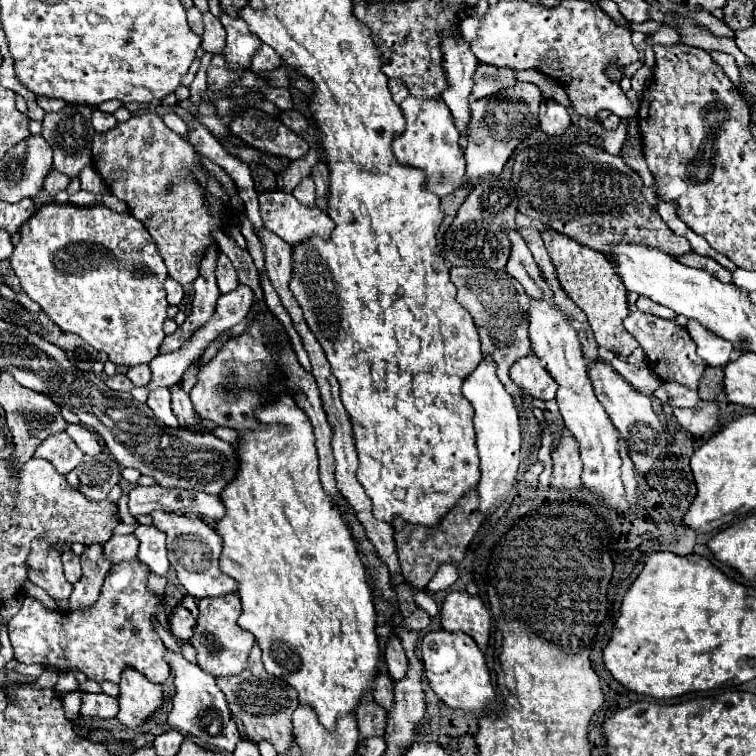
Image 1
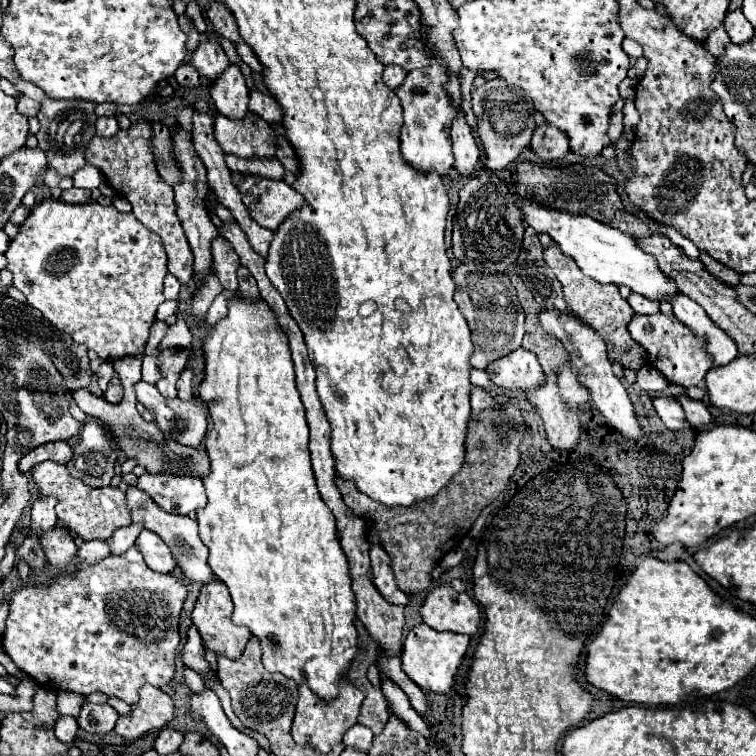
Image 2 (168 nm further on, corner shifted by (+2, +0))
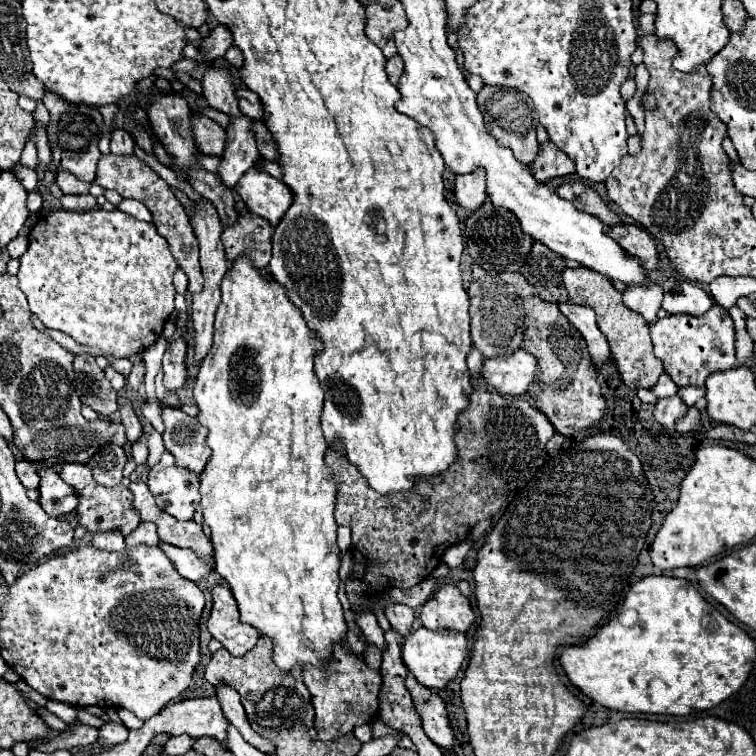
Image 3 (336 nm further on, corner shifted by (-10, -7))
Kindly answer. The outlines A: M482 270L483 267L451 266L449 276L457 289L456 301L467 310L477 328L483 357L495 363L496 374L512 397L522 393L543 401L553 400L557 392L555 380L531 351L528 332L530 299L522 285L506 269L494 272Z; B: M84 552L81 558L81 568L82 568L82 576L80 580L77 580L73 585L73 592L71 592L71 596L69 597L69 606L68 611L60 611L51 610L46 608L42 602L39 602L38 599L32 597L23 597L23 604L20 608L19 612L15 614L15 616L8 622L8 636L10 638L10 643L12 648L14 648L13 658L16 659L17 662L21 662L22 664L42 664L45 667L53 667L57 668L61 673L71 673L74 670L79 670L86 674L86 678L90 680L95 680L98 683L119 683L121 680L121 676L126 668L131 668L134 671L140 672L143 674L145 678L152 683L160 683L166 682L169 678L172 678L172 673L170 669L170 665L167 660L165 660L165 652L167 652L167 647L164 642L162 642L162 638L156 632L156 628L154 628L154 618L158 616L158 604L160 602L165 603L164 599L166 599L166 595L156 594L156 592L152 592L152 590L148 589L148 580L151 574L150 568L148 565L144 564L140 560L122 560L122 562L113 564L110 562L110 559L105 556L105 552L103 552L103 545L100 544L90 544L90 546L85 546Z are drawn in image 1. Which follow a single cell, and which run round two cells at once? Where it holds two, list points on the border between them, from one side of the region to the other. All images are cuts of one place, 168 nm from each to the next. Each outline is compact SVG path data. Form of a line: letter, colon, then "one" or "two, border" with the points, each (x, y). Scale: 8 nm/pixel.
A: two, border (530, 350), (527, 354), (516, 360), (508, 371), (509, 377), (522, 392)
B: two, border (112, 563), (103, 577), (97, 598), (83, 608), (69, 610)

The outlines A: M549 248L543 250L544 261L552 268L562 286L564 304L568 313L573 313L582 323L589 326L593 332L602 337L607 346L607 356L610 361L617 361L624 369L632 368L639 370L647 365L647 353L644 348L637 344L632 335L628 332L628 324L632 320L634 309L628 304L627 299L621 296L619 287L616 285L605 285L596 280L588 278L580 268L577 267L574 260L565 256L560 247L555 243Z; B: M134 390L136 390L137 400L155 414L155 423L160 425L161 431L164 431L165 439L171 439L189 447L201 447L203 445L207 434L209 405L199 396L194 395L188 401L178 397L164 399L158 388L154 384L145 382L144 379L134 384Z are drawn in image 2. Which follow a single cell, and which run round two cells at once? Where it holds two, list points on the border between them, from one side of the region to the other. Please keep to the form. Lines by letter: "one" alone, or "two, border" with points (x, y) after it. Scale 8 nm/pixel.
A: one
B: one

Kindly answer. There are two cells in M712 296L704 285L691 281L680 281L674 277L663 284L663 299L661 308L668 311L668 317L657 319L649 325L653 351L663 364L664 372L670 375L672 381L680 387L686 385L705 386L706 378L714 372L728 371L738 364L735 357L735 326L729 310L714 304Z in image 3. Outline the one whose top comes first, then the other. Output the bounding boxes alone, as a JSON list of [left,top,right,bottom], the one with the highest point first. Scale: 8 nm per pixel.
[[661,277,714,315],[649,304,738,387]]

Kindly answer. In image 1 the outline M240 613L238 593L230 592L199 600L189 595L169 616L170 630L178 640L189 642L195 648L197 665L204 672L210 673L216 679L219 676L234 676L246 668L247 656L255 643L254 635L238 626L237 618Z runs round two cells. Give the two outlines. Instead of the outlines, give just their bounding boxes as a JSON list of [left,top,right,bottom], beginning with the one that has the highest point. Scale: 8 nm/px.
[[189,592,255,679],[169,595,199,643]]

